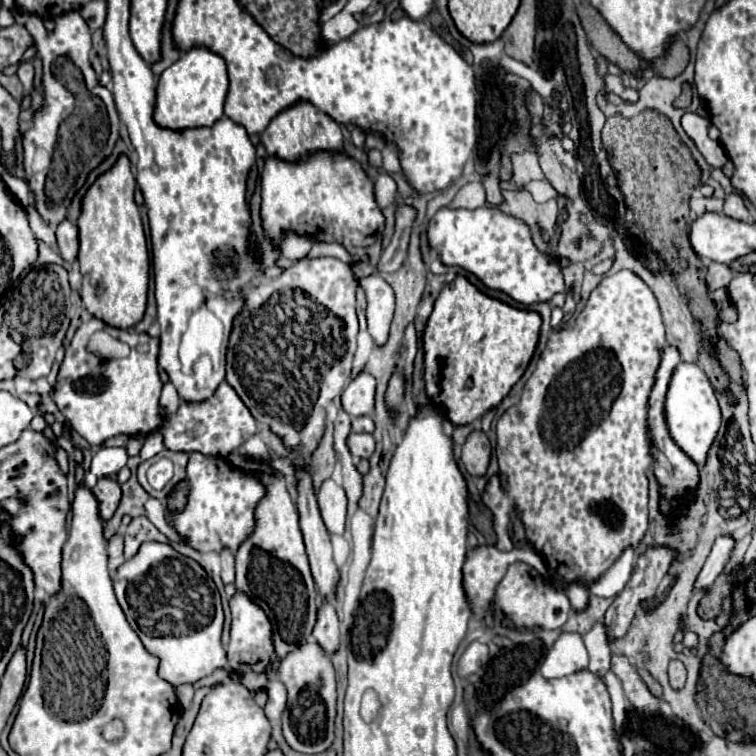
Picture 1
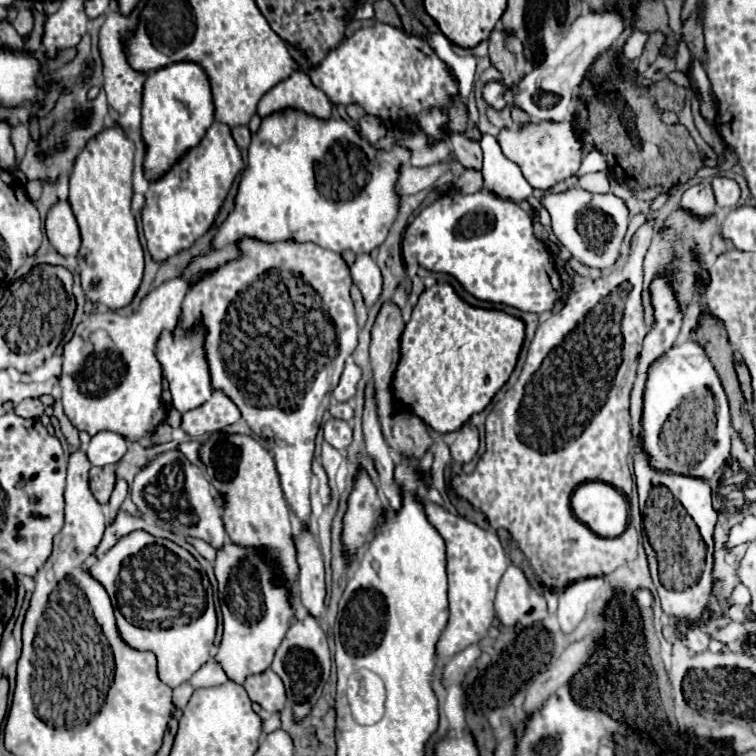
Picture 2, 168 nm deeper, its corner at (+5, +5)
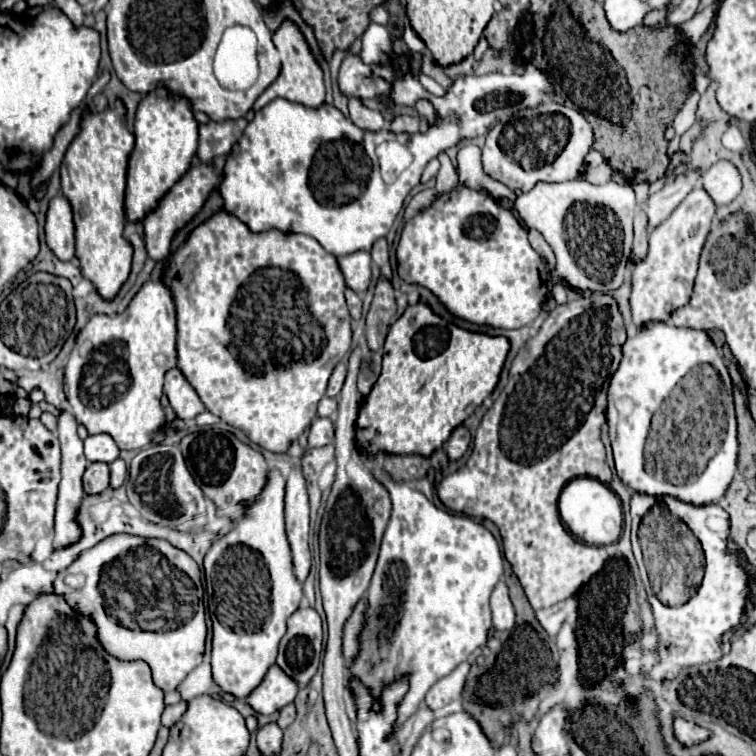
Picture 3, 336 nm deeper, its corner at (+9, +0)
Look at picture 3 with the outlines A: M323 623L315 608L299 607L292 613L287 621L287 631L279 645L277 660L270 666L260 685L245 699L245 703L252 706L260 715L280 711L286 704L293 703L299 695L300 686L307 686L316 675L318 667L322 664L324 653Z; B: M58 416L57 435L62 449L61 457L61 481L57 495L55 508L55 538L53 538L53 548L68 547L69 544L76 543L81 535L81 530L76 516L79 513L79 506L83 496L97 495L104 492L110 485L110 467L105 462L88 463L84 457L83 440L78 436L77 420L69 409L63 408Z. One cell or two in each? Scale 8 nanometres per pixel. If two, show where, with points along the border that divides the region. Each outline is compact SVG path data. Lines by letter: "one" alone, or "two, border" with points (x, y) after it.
A: two, border (275, 663), (288, 674), (299, 686)
B: two, border (89, 463), (82, 475), (82, 488), (85, 494)

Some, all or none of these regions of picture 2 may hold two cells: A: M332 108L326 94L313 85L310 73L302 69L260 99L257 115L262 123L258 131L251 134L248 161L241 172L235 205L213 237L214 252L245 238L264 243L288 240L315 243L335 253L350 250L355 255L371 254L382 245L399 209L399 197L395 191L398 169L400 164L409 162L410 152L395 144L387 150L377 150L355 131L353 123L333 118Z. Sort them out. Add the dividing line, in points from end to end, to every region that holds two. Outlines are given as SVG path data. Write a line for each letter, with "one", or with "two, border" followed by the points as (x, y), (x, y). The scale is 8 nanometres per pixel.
A: two, border (332, 118), (321, 119), (301, 110), (288, 108), (269, 114), (262, 120)

